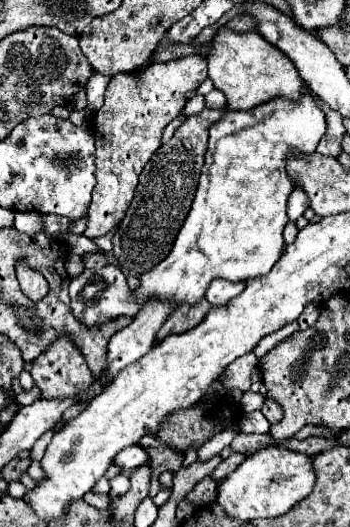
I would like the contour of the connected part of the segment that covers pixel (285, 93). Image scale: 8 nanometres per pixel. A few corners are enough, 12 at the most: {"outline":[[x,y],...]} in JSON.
{"outline":[[220,25],[206,61],[228,109],[298,99],[306,83],[256,31]]}

